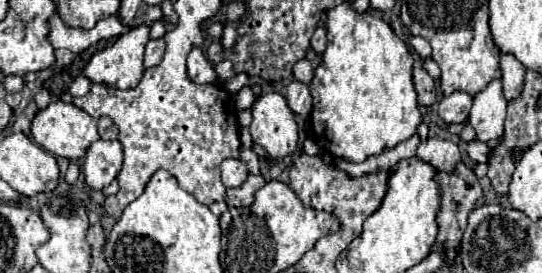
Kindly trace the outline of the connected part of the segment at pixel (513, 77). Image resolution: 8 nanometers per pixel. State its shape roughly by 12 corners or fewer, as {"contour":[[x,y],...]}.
{"contour":[[510,53],[500,57],[504,97],[516,99],[524,65]]}

